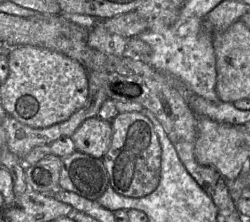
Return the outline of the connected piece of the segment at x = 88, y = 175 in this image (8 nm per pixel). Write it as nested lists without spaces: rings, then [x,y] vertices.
[[[75,151],[62,158],[59,187],[96,201],[108,187],[108,174],[102,158]]]

